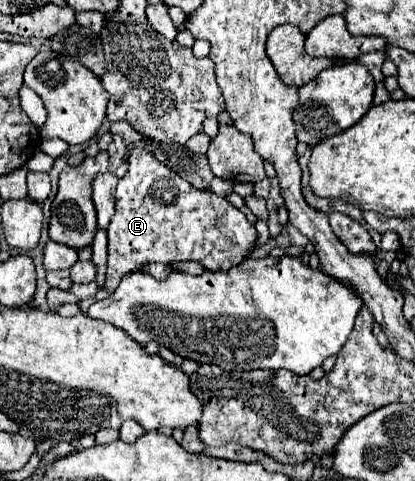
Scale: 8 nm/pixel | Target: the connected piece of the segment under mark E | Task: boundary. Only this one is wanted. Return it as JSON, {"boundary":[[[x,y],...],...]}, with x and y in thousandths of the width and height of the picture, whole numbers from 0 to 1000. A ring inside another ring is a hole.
{"boundary":[[[316,310],[311,356],[287,372],[277,414],[282,439],[258,476],[258,609],[282,601],[292,576],[354,547],[475,543],[504,563],[547,563],[576,551],[619,501],[614,472],[571,430],[508,397],[470,393],[349,310]]]}

